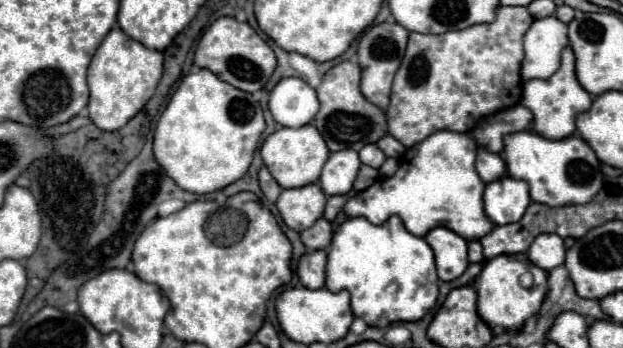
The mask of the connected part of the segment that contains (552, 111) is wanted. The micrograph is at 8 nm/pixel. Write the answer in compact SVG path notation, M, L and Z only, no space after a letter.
M569 47L563 49L561 55L561 67L551 75L551 79L529 79L523 83L523 97L521 105L525 105L533 113L533 131L551 137L551 139L563 139L575 133L575 117L581 111L587 111L591 107L591 95L579 85L575 77L575 55Z

